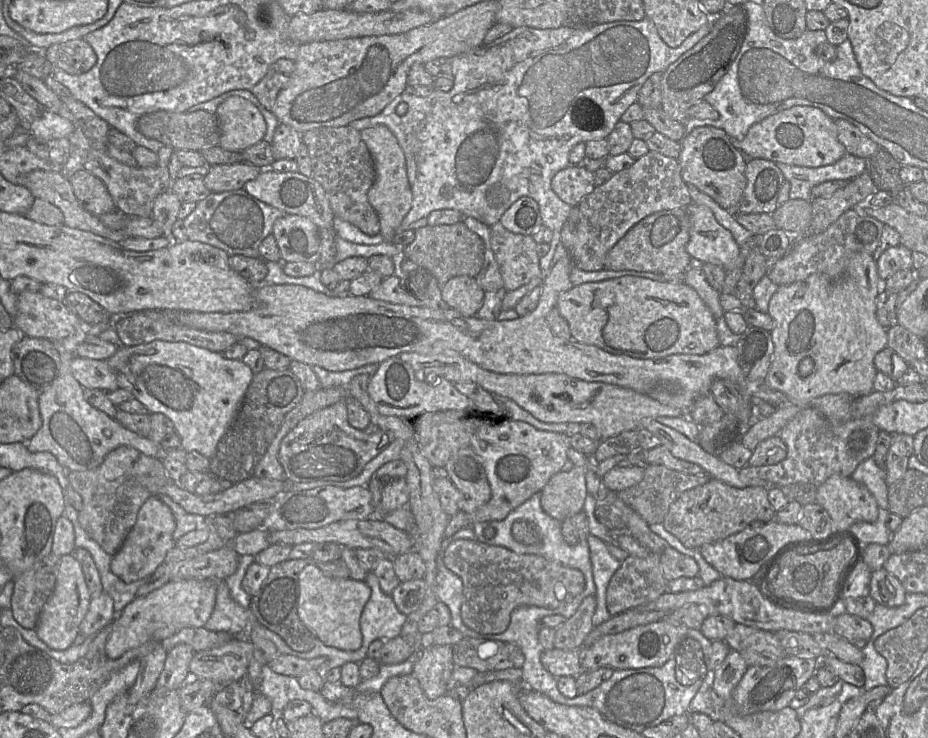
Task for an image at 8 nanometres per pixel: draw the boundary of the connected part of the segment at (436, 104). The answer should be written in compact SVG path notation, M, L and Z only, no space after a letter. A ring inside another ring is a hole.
M648 18L640 21L615 21L603 24L596 24L590 27L560 27L553 29L536 29L532 27L516 27L509 33L496 39L490 44L484 44L466 53L450 58L450 64L453 69L454 85L449 92L434 90L427 97L417 97L406 92L397 96L391 101L382 112L373 117L366 117L355 120L350 123L353 129L359 132L372 128L377 125L385 125L394 134L400 147L402 148L405 160L407 177L412 191L412 206L406 216L403 218L398 232L410 229L410 225L415 221L427 217L432 211L440 209L454 209L461 212L464 217L473 217L479 222L491 227L497 223L504 212L520 197L530 197L536 201L542 223L549 228L552 233L552 239L549 243L549 251L546 255L540 257L539 264L542 273L546 273L552 266L552 258L556 246L561 242L561 229L569 219L572 207L563 202L552 190L551 182L554 175L569 166L569 155L572 148L580 143L586 143L591 140L606 139L612 132L617 122L621 119L626 109L637 101L639 90L644 82L654 73L663 73L672 63L677 61L681 55L691 49L701 39L703 39L711 30L711 24L708 24L698 31L691 34L679 47L670 48L659 36L653 22ZM400 103L406 103L409 109L406 114L399 116L396 108Z

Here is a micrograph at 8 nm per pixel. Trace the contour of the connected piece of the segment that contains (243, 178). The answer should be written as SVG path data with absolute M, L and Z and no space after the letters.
M247 162L209 166L209 172L204 177L205 186L211 193L220 193L243 189L248 181L254 180L261 173L261 169Z

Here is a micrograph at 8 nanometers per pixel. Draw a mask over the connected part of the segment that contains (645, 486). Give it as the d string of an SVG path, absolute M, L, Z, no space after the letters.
M649 464L643 466L643 479L638 484L617 492L617 496L626 505L636 511L648 525L662 523L670 505L677 500L683 492L703 485L711 478L705 473L695 475L684 474L663 465Z

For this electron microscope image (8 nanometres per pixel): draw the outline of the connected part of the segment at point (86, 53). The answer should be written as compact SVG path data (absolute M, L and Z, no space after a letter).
M84 39L53 44L43 53L53 68L61 69L72 75L89 71L97 62L93 48Z

